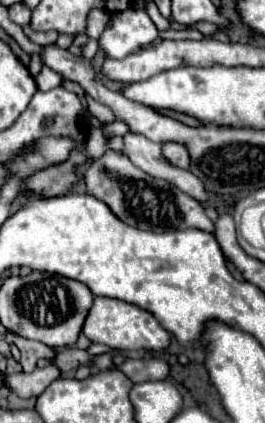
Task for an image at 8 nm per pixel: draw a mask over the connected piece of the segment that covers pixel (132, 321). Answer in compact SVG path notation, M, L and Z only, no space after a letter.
M96 297L94 305L88 313L82 331L92 343L104 343L112 349L120 351L134 351L134 349L148 349L148 351L164 351L170 345L170 333L150 315L150 311L140 309L138 305L110 299L110 297Z

